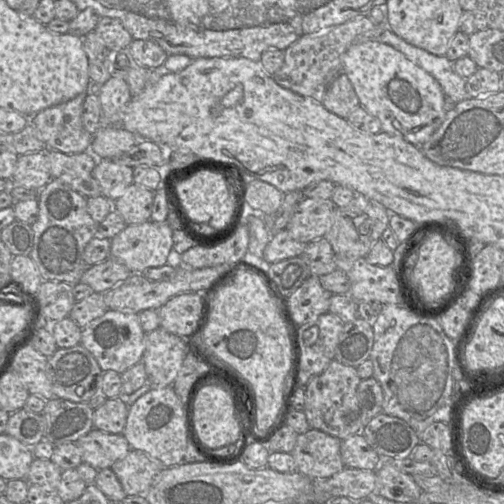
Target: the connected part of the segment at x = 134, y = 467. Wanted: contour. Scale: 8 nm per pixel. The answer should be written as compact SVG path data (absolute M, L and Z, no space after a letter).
M130 449L111 467L126 496L145 495L162 468L158 460L136 449Z

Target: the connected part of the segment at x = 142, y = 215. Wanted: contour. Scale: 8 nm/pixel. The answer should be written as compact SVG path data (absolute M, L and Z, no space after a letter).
M134 182L113 202L113 208L127 225L144 223L151 220L154 194L155 191Z

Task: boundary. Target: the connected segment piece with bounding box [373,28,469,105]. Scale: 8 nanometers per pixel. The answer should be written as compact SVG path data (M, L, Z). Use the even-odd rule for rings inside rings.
M390 28L373 40L391 45L414 64L432 75L440 84L449 105L454 105L469 97L465 87L465 79L455 72L453 62L445 55L434 55L416 47L395 34Z

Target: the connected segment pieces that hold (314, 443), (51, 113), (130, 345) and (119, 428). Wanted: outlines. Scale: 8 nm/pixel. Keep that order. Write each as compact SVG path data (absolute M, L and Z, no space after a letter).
M317 429L298 435L291 452L297 471L311 480L327 479L342 471L341 441Z
M83 92L65 103L46 108L30 118L30 123L38 131L38 136L46 143L48 150L66 154L90 151L93 136L83 123L83 103L88 92Z
M108 309L104 315L94 319L82 329L81 344L94 355L103 371L113 370L122 374L142 361L145 336L139 313Z
M124 396L108 398L94 410L94 428L107 433L123 434L129 405Z

